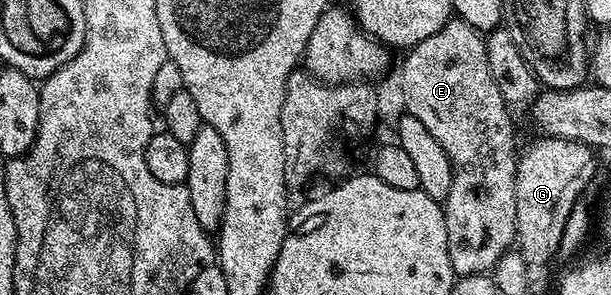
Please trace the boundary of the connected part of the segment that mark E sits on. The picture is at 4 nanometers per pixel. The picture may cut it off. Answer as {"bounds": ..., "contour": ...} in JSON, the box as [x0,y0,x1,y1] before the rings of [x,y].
{"bounds":[400,17,518,276],"contour":[[[453,17],[438,33],[426,37],[418,46],[407,52],[400,67],[400,95],[404,98],[403,110],[418,117],[426,129],[430,129],[438,145],[446,149],[446,157],[452,162],[454,181],[450,181],[450,193],[442,200],[446,221],[446,245],[450,253],[450,265],[457,276],[486,275],[498,265],[503,255],[509,254],[516,243],[516,161],[518,146],[512,132],[513,112],[505,103],[494,77],[490,77],[486,57],[486,39],[465,19]]]}

